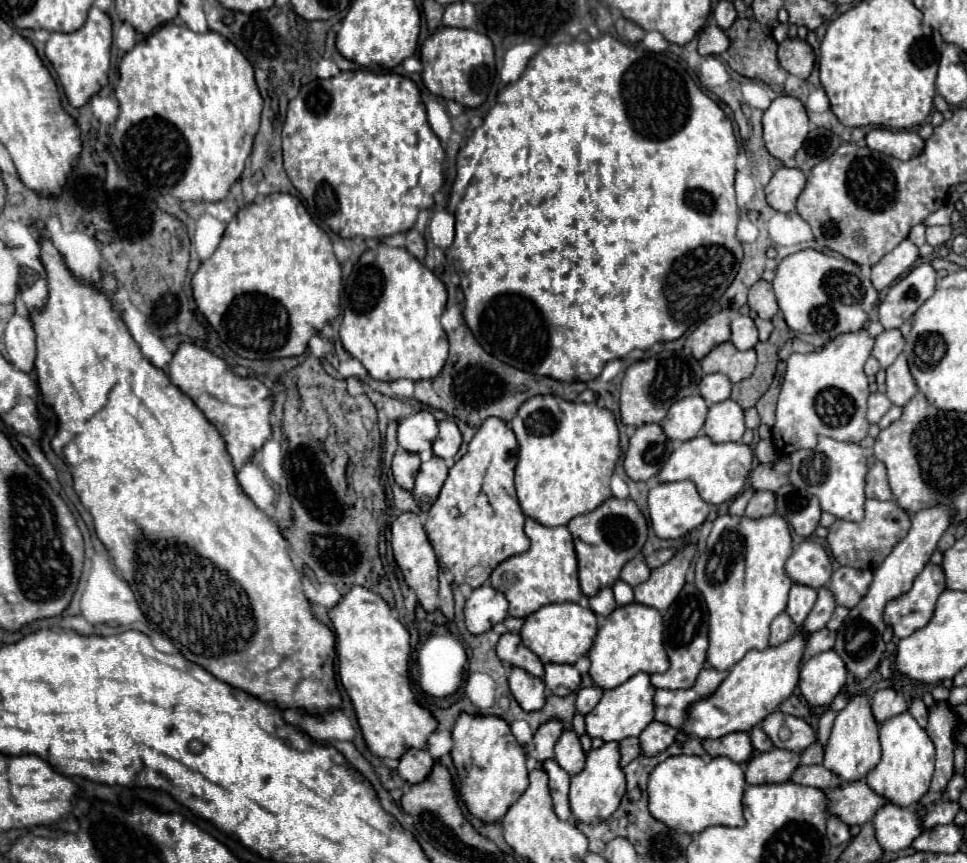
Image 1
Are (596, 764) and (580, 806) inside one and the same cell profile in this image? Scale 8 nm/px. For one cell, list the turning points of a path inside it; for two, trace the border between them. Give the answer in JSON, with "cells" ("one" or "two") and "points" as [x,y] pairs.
{"cells":"one","points":[[590,791]]}

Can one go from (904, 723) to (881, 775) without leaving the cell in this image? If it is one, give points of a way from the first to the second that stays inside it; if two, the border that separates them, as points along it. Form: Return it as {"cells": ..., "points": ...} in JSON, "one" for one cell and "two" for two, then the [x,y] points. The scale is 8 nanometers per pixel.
{"cells":"one","points":[[912,730],[891,770]]}

